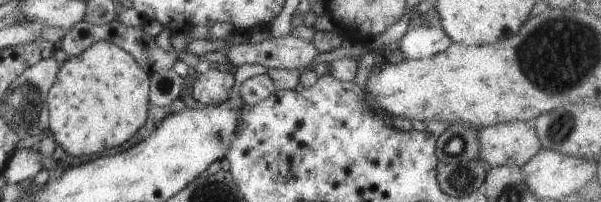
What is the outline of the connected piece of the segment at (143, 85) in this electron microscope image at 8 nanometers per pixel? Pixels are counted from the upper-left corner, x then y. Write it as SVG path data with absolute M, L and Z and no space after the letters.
M107 41L94 42L81 54L61 63L46 101L50 110L49 134L53 135L57 144L73 156L91 156L123 144L143 126L151 106L150 75L126 50Z

